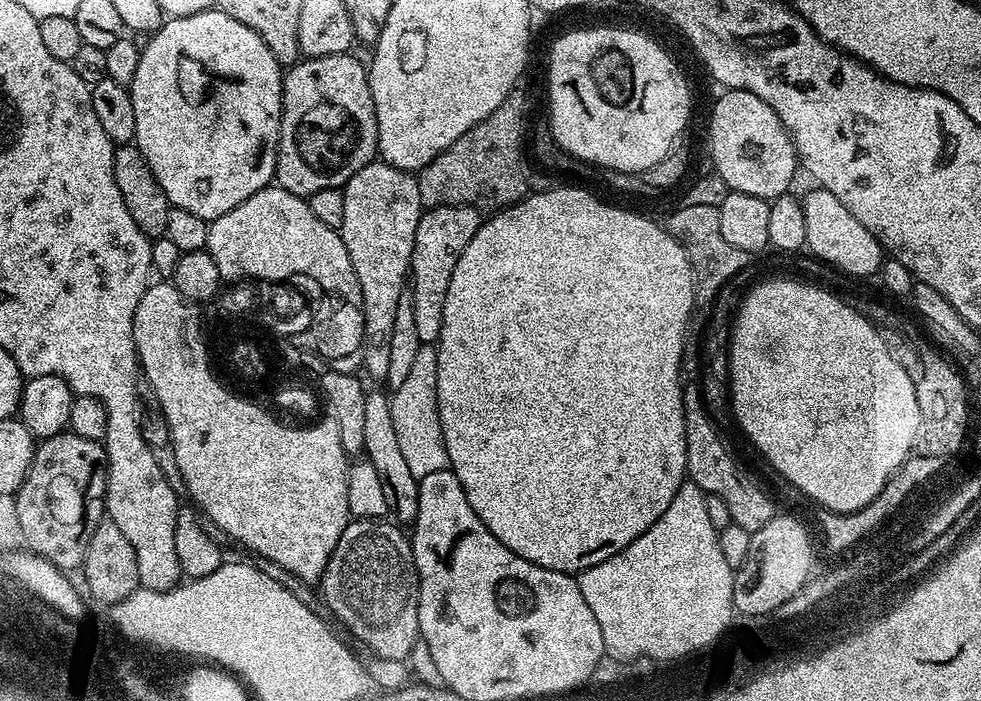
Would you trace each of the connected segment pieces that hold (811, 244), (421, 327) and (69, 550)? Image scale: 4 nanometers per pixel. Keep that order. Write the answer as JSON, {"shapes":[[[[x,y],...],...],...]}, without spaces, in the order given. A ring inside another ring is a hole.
{"shapes":[[[[819,186],[813,189],[813,192],[802,196],[802,214],[806,218],[804,243],[807,251],[812,251],[818,259],[852,276],[875,277],[880,271],[882,249],[874,234],[870,234],[870,230],[866,230],[866,226],[862,226],[862,222],[858,222],[858,218],[854,218],[854,214],[850,214],[850,210],[846,210],[846,206],[842,206],[842,202],[830,194],[830,190]]],[[[443,204],[421,211],[418,234],[414,234],[414,254],[410,273],[410,291],[414,306],[414,326],[421,345],[435,345],[442,334],[442,310],[446,306],[446,290],[462,250],[470,246],[470,238],[478,234],[482,212],[469,204]]],[[[62,431],[57,436],[37,443],[36,453],[22,486],[14,493],[19,525],[27,551],[48,559],[63,570],[79,569],[84,563],[86,546],[90,546],[90,534],[105,519],[104,491],[108,481],[108,469],[104,458],[104,445],[90,438],[78,438],[78,434]]]]}

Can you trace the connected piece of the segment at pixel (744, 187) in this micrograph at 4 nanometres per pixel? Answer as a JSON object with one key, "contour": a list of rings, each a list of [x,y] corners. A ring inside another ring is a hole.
{"contour":[[[730,88],[721,91],[721,96],[712,104],[712,117],[708,120],[708,148],[712,151],[712,164],[714,172],[722,177],[729,189],[742,194],[754,194],[754,198],[762,198],[769,202],[785,195],[792,184],[792,179],[798,173],[798,157],[796,147],[778,114],[762,102],[754,94],[746,90]]]}

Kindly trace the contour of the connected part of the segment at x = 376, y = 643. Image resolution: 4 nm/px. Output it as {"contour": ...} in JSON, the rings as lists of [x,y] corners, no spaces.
{"contour":[[[356,518],[346,526],[346,530],[342,530],[342,534],[338,538],[338,546],[334,550],[334,554],[330,554],[330,562],[326,562],[326,570],[324,571],[324,579],[322,581],[322,589],[324,588],[324,596],[322,592],[322,600],[328,603],[328,608],[348,627],[349,632],[357,636],[366,647],[369,648],[373,657],[382,659],[398,659],[407,661],[411,655],[411,650],[414,649],[415,640],[420,638],[420,627],[418,626],[418,594],[420,593],[420,579],[418,578],[418,570],[414,562],[414,554],[412,546],[407,535],[404,536],[399,532],[401,529],[395,523],[384,524],[380,518]]]}

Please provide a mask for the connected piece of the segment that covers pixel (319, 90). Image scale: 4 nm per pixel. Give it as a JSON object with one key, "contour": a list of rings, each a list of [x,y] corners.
{"contour":[[[352,54],[309,56],[291,65],[291,67],[284,72],[284,109],[280,115],[280,141],[276,147],[276,175],[274,177],[275,183],[279,185],[279,187],[290,190],[290,194],[305,198],[312,196],[318,190],[343,188],[347,180],[354,178],[354,174],[358,174],[358,170],[362,170],[362,166],[373,163],[373,161],[377,159],[377,142],[376,103],[374,102],[372,91],[368,85],[368,68],[365,67],[365,65],[360,65],[359,62],[352,57]]]}

